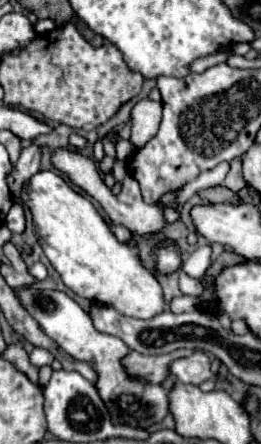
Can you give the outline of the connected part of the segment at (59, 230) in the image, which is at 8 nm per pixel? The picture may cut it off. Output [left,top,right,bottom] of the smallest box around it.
[20,169,164,319]

